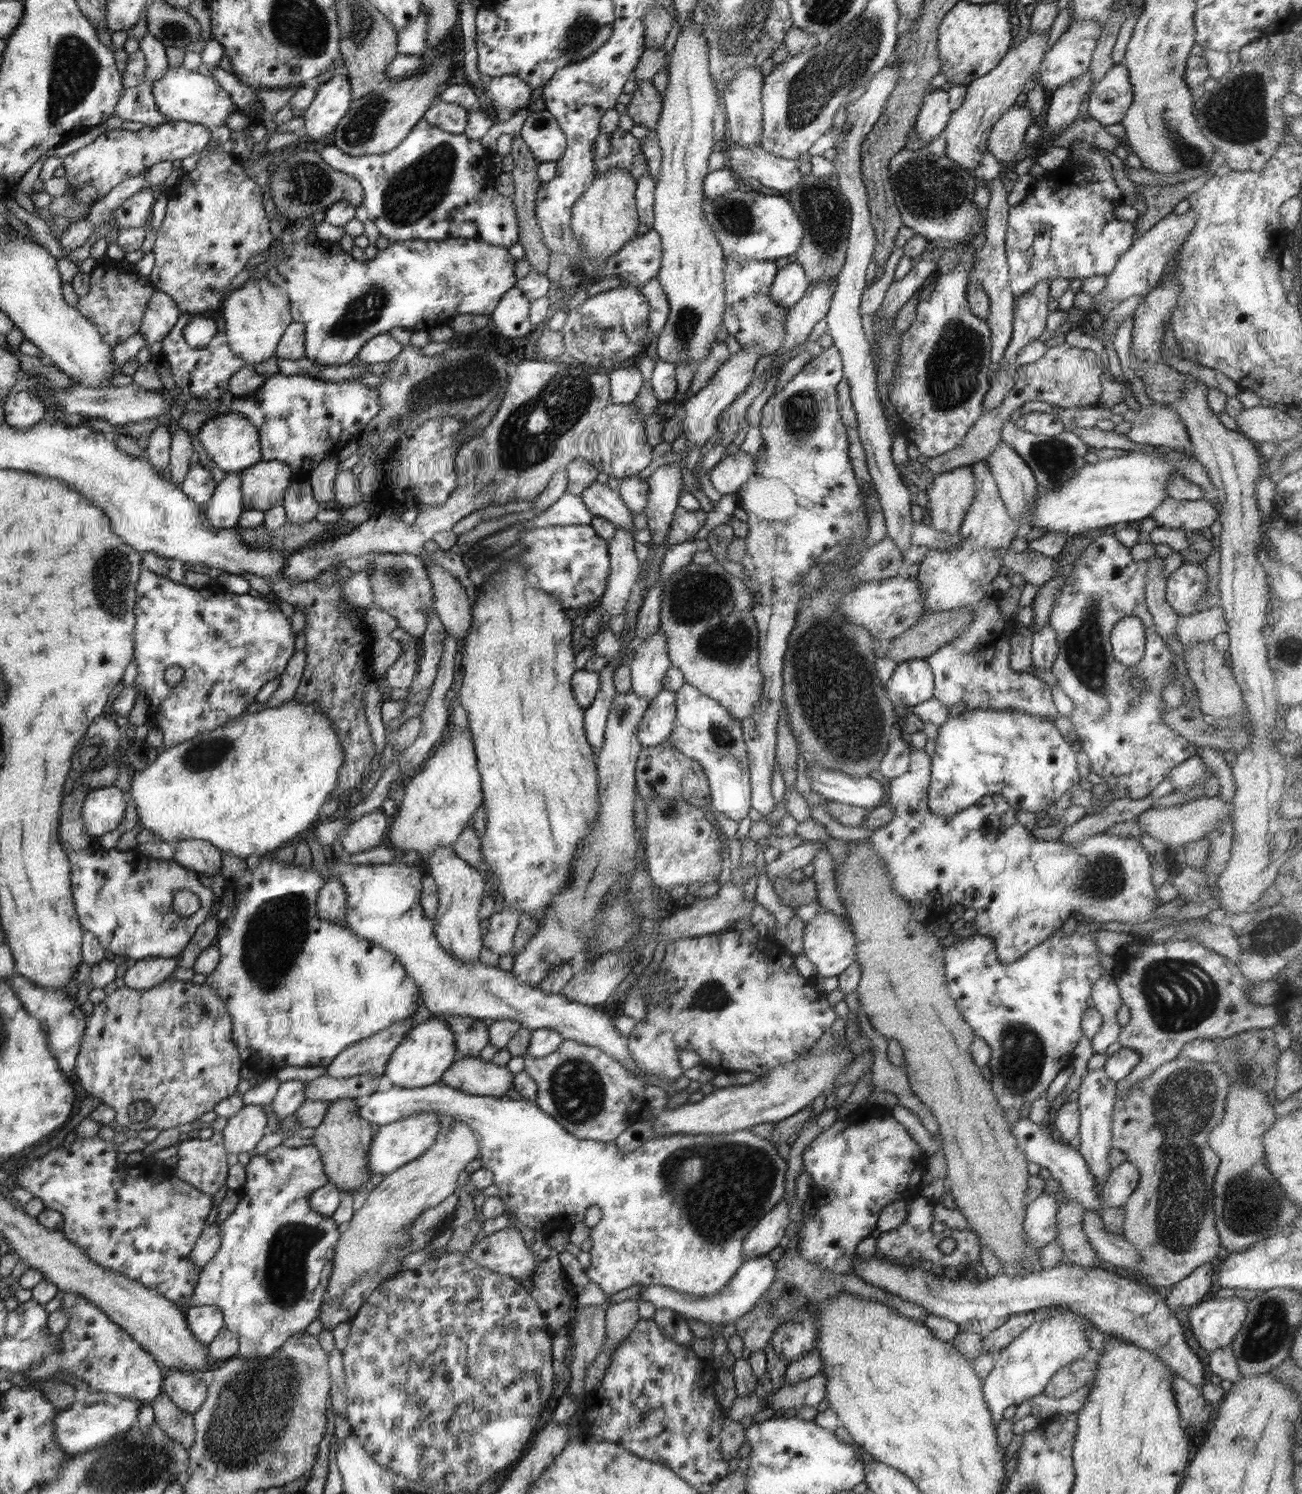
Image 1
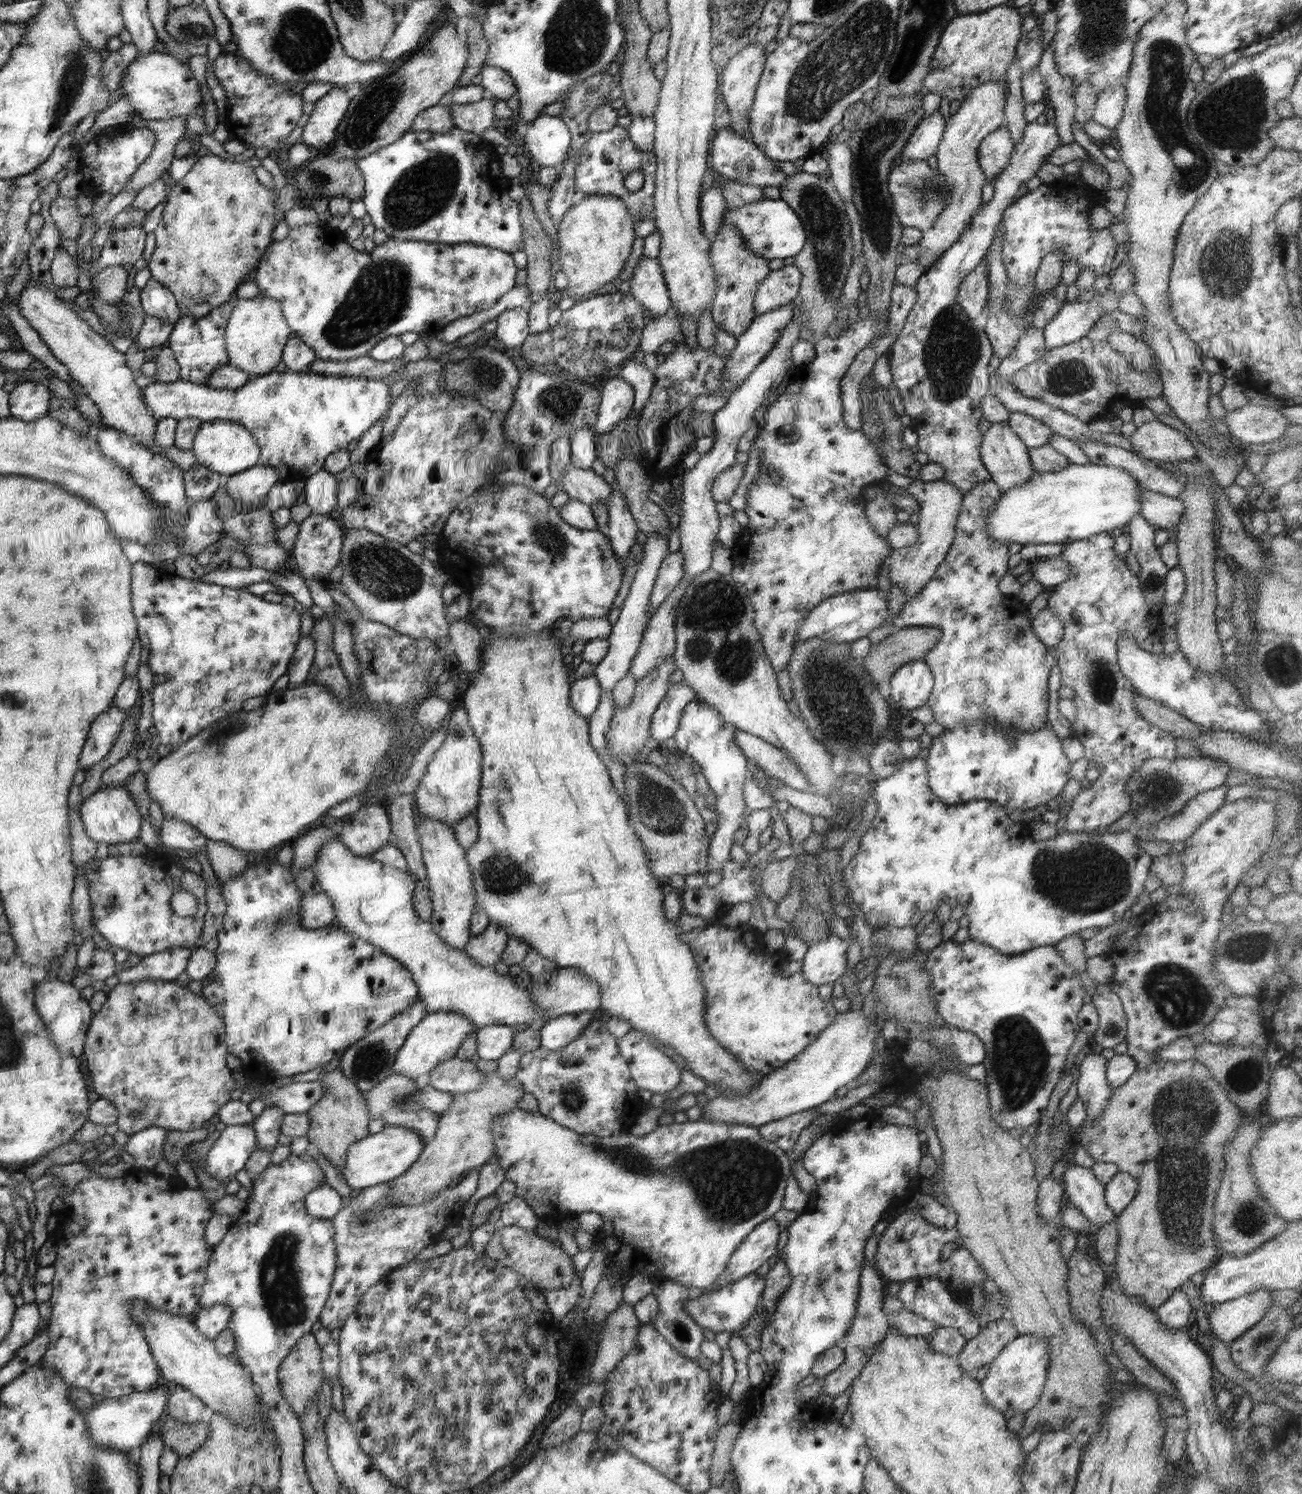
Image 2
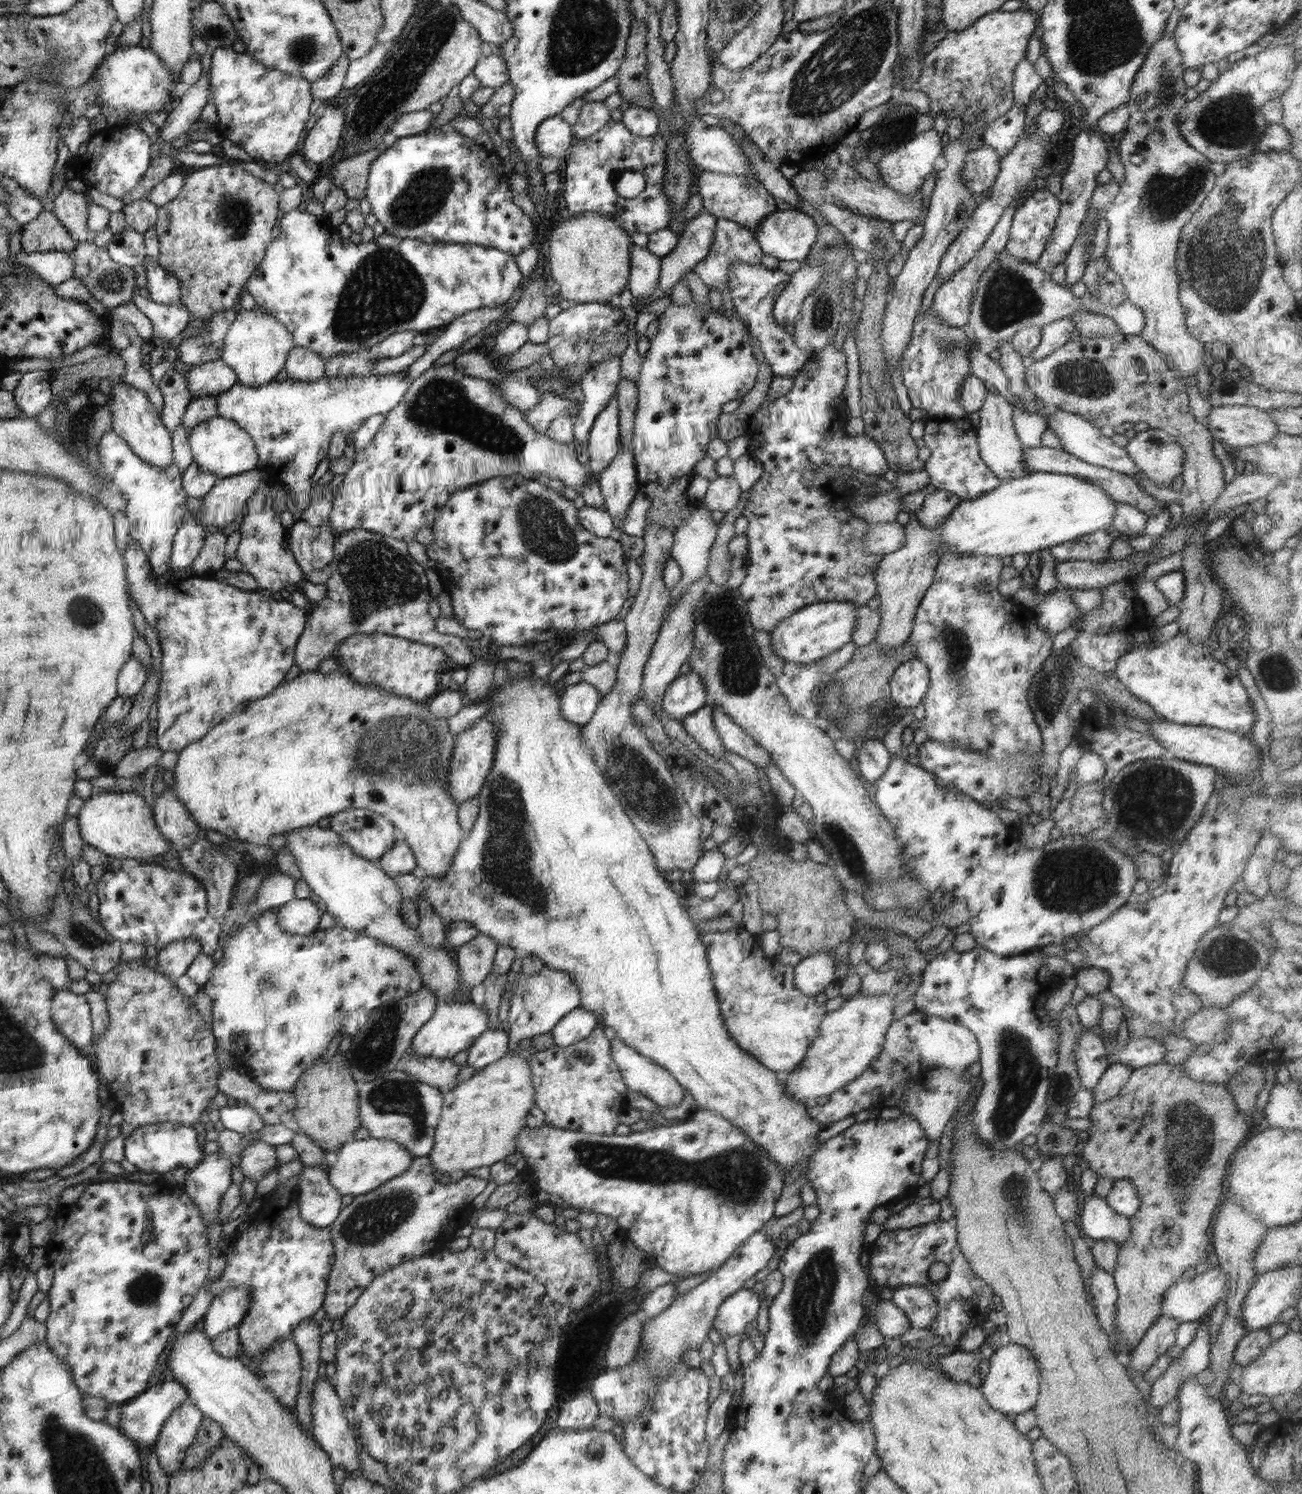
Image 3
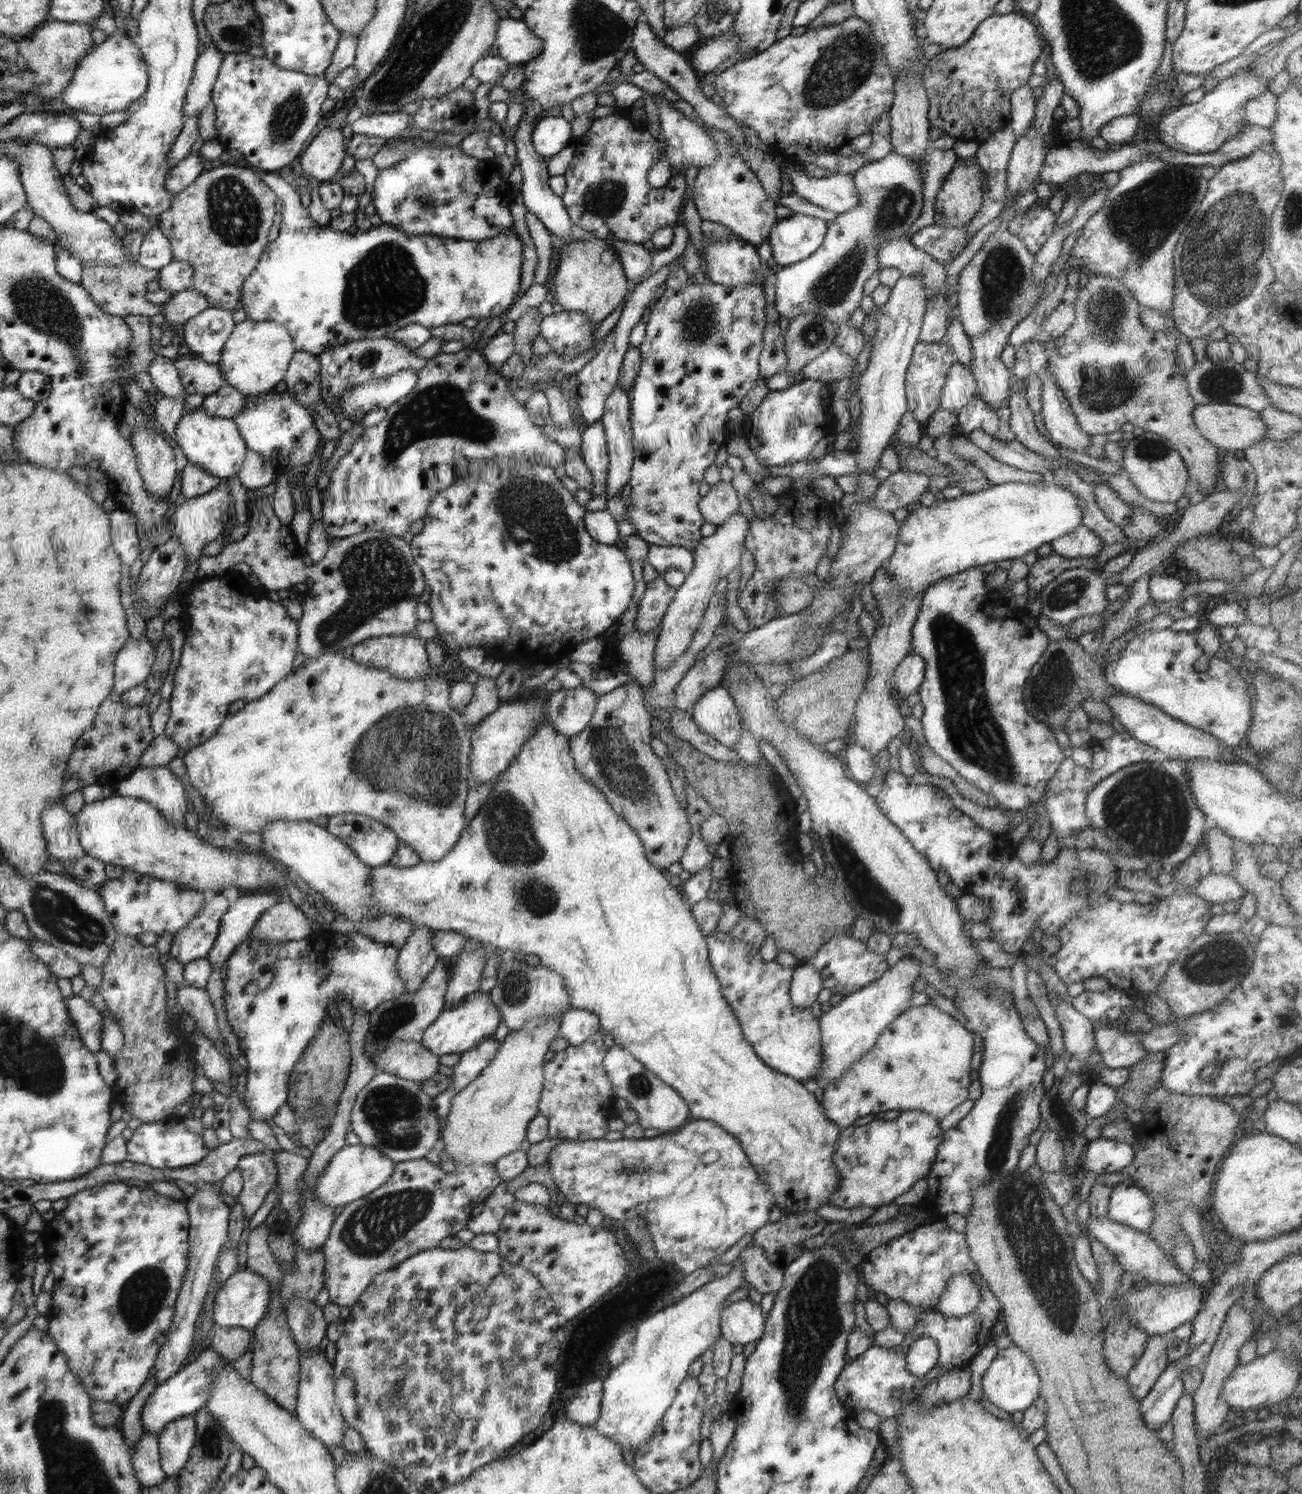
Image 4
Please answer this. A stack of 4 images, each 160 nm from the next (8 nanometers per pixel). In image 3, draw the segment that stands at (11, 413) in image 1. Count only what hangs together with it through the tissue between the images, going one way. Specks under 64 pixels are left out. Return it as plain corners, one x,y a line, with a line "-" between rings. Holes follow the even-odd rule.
44,370
24,373
13,391
22,416
36,417
53,404
50,374

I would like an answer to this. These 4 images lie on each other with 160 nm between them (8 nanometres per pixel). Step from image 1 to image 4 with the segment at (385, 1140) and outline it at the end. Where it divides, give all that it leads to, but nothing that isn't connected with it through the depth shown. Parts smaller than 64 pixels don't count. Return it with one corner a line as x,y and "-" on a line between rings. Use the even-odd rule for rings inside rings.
364,1143
346,1145
340,1149
333,1160
318,1177
317,1184
313,1188
313,1195
325,1205
336,1208
346,1206
360,1200
374,1190
380,1189
389,1177
392,1176
397,1163
388,1155
385,1155
375,1146
366,1146

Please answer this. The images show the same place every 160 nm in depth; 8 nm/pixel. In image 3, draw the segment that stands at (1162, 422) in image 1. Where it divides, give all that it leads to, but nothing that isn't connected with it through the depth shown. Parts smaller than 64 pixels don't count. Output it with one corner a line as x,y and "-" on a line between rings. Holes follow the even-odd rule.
1149,428
1146,431
1137,432
1137,436
1129,440
1125,448
1128,456
1138,465
1139,474
1149,478
1159,486
1172,488
1174,478
1183,471
1184,450
1166,431

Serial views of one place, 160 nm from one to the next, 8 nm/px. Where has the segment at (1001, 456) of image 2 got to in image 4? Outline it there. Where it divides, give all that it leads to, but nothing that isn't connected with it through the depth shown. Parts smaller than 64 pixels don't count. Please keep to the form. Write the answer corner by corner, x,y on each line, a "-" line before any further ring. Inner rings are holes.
1010,231
993,232
984,246
973,256
956,279
954,301
957,302
957,316
971,342
973,360
969,367
977,384
977,394
990,407
998,407
1009,399
1011,370
1000,360
1000,354
1009,342
1012,329
1026,316
1033,314
1033,308
1045,293
1045,281
1037,285
1033,279
1035,255
1032,254
1021,238

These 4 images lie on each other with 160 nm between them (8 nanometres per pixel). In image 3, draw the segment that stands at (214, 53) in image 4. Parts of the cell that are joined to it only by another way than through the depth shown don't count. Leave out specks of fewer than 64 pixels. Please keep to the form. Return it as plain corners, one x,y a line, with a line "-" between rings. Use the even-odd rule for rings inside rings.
209,73
201,75
184,95
178,98
170,112
167,112
165,125
159,129
160,138
166,144
171,144
180,136
183,136
201,118
202,110
210,96

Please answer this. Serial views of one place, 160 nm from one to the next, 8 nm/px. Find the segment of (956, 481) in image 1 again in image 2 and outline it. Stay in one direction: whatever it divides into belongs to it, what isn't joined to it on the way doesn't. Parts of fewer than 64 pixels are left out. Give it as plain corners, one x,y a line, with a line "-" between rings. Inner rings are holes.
914,479
907,489
920,506
914,517
914,524
919,530
919,540
912,546
892,549
889,557
889,577
891,588
900,587
909,601
917,595
918,590
931,581
937,566
940,566
950,550
955,539
956,520
961,512
963,494
957,486
944,479
932,482

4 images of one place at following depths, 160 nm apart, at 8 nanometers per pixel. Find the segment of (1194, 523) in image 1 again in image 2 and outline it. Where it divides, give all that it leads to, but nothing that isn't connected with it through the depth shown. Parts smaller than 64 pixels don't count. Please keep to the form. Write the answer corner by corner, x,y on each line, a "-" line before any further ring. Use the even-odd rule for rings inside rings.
1142,488
1139,495
1141,496
1140,515
1145,520
1156,529
1168,530
1170,527
1178,527
1185,507
1180,499

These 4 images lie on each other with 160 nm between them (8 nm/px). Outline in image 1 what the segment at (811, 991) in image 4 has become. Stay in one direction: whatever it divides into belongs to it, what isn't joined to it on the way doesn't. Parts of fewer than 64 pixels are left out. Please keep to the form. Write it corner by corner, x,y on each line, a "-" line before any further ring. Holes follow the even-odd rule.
822,908
820,914
816,914
814,919
806,924
803,937
803,952
815,966
816,974
823,977
838,976
852,963
856,962
856,943
854,934
842,922
842,918
838,914
834,915

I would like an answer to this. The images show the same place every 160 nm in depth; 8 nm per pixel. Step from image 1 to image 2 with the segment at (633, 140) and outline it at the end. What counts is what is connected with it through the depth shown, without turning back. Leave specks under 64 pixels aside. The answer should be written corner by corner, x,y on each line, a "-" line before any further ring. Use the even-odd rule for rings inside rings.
616,125
612,130
596,131
590,140
582,146
578,166
574,168
576,190
582,195
614,195
620,197
634,219
648,217
653,220
653,194
655,189
655,172
657,160
653,152
640,150
629,137
625,127
-
640,171
644,173
644,183
637,191
629,191
624,184
626,175

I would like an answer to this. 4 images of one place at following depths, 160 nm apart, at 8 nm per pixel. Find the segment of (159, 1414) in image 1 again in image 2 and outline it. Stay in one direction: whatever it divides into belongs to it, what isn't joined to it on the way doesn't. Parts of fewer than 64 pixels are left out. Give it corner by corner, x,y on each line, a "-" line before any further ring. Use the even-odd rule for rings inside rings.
164,1417
162,1424
163,1445
171,1448
180,1457
191,1455
209,1437
209,1424
203,1421
181,1423
172,1417

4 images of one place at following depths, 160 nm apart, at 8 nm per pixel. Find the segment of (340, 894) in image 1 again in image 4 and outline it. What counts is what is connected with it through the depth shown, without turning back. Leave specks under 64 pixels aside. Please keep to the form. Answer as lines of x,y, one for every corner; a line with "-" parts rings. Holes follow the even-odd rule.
282,901
276,903
258,918
250,931
252,942
268,944
304,940
313,933
313,922
300,909
299,904

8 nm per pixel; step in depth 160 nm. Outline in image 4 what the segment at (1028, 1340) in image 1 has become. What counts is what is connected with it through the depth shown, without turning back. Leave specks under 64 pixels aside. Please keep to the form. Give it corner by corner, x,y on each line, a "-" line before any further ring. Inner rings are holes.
1013,1345
1004,1348
1004,1350
999,1350
988,1371
980,1380
982,1390
990,1402
1010,1414
1024,1413
1041,1397
1040,1385
1042,1382
1038,1379
1038,1372
1034,1363
1032,1363
1028,1354

